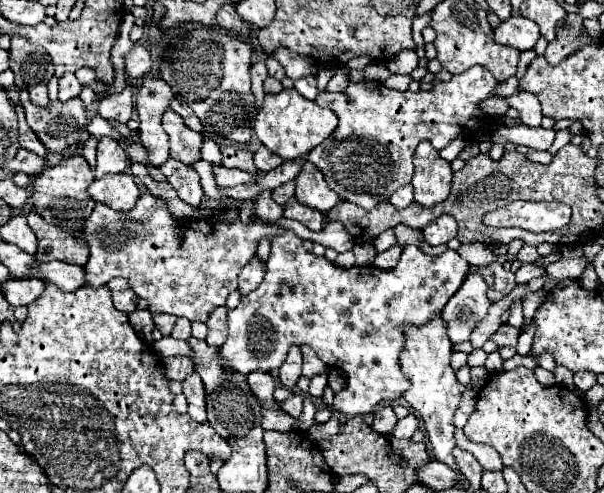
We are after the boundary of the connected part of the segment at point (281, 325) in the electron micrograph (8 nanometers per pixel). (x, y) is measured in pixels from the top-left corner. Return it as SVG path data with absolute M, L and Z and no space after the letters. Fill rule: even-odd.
M283 231L283 237L271 241L271 255L267 259L267 273L263 283L249 295L241 297L241 303L229 311L229 337L221 347L221 359L225 367L237 373L249 375L251 371L271 371L281 367L291 345L309 345L317 357L329 365L343 369L347 385L335 395L333 407L349 417L371 413L377 403L397 399L411 385L399 367L399 353L403 351L403 325L423 325L441 313L447 297L459 289L463 277L467 277L469 263L459 257L457 251L447 249L439 257L425 255L419 247L407 245L397 267L383 271L377 267L335 267L325 257L317 257L305 251L303 241L293 231Z

